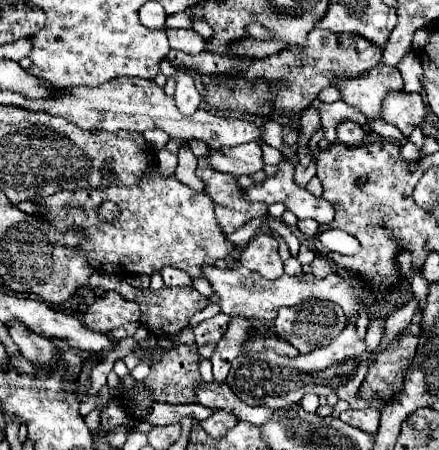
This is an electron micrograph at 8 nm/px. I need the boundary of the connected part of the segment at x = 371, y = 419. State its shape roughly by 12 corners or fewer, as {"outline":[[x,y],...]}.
{"outline":[[347,409],[339,419],[351,427],[375,433],[379,411]]}

